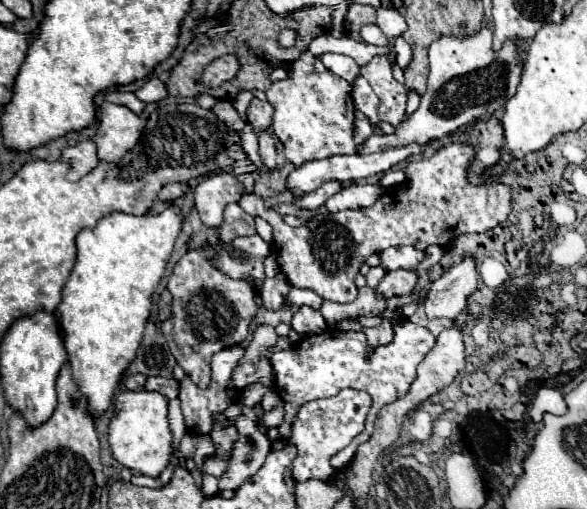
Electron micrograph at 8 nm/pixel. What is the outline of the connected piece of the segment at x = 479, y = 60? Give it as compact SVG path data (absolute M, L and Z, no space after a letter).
M481 27L481 29L479 29L479 33L473 33L473 35L463 35L463 37L461 37L461 35L449 35L449 37L441 37L441 39L437 39L437 41L429 47L429 63L431 63L431 67L429 67L429 83L427 83L427 91L423 93L423 97L421 97L421 103L419 103L417 111L415 111L415 113L411 113L411 115L407 115L407 117L399 123L399 127L395 127L395 131L393 131L391 135L377 135L377 133L373 133L371 137L367 137L367 141L363 141L363 145L357 149L357 153L381 153L381 151L387 151L387 149L395 149L395 147L407 147L407 145L411 145L411 143L425 145L425 143L429 143L429 141L433 141L433 139L437 139L437 137L443 137L443 135L447 135L447 133L451 133L451 131L459 129L459 127L461 127L461 125L465 125L465 123L471 123L473 119L485 117L487 113L495 115L495 113L503 111L503 109L505 109L507 99L511 99L511 97L515 95L515 89L517 89L519 81L521 81L525 57L523 57L523 61L519 61L519 43L517 43L517 41L505 41L505 43L503 43L503 47L501 47L499 51L495 51L495 49L493 49L493 33L491 33L491 29L489 29L489 27Z

